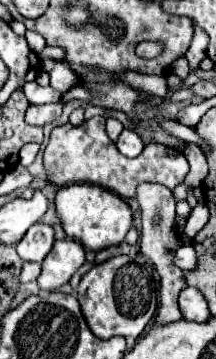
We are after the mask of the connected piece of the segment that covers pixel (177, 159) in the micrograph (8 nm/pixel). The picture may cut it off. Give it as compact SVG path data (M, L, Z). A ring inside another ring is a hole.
M101 115L87 119L77 127L71 123L55 127L51 131L49 145L43 153L43 167L45 177L59 187L67 183L95 183L117 193L123 199L135 197L135 187L139 183L161 183L169 189L175 189L179 183L183 183L185 175L189 173L189 163L185 155L173 153L163 145L145 145L143 153L135 159L121 155L115 143L107 137L105 117Z

